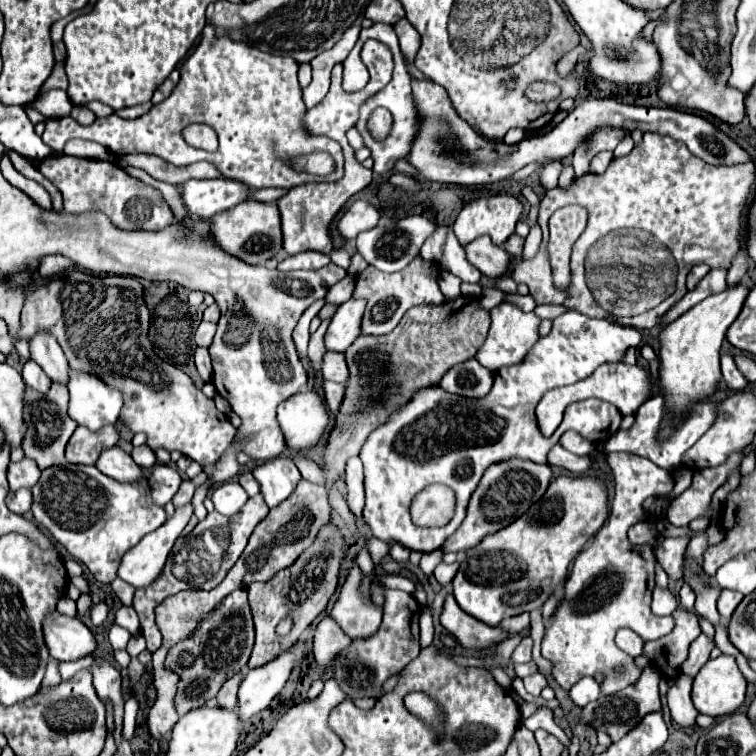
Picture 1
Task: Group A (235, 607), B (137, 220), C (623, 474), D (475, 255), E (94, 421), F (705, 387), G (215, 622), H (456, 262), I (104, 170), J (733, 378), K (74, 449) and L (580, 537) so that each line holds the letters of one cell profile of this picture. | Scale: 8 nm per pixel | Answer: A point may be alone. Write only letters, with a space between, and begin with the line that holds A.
A G
B I
C
D
E
F
H
J
K
L

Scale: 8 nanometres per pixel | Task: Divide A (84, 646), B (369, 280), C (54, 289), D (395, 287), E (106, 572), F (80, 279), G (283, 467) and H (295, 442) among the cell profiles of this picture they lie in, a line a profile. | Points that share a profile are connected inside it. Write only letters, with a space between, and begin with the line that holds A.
A
B D
C F
E
G
H

